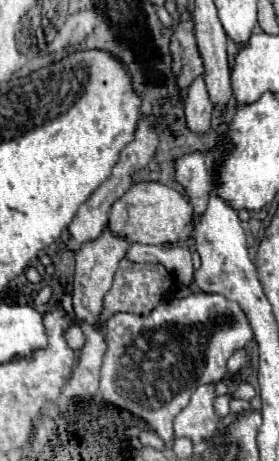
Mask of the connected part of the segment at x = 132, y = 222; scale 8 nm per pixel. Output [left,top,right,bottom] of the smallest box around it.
[108,181,194,245]

